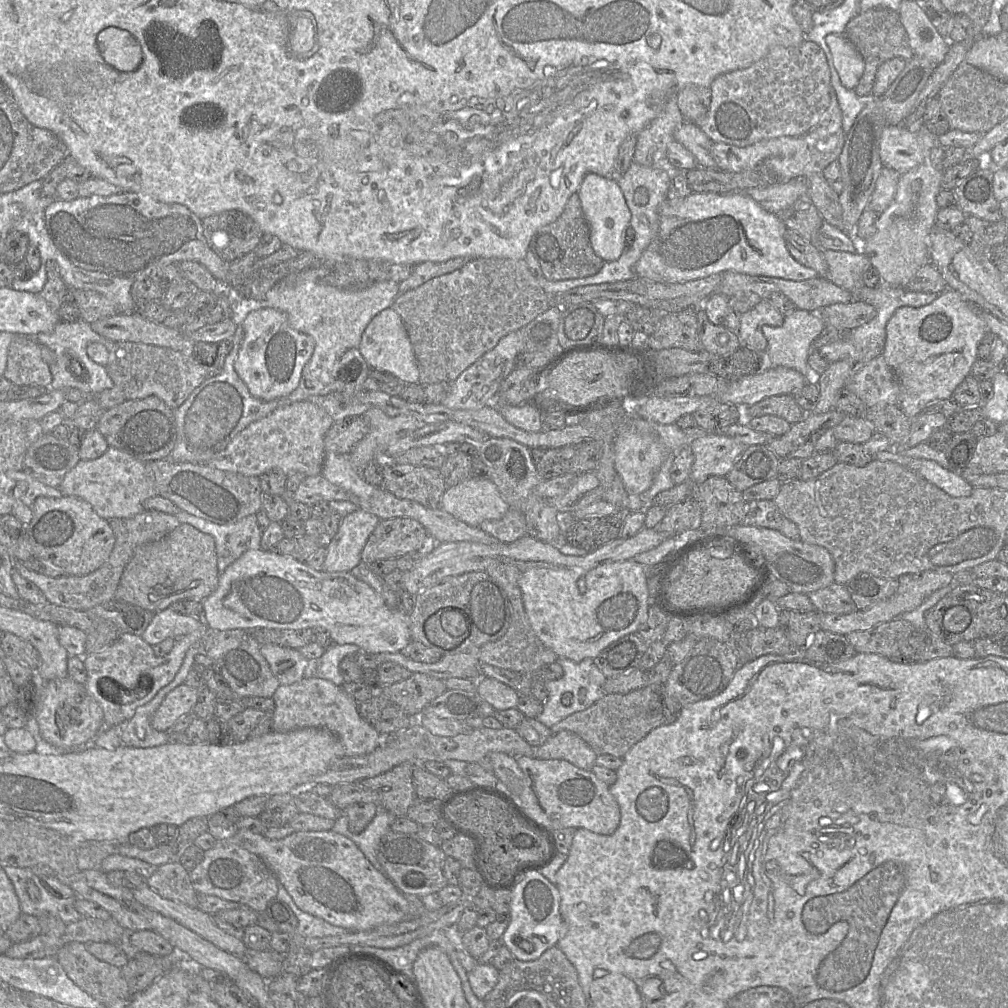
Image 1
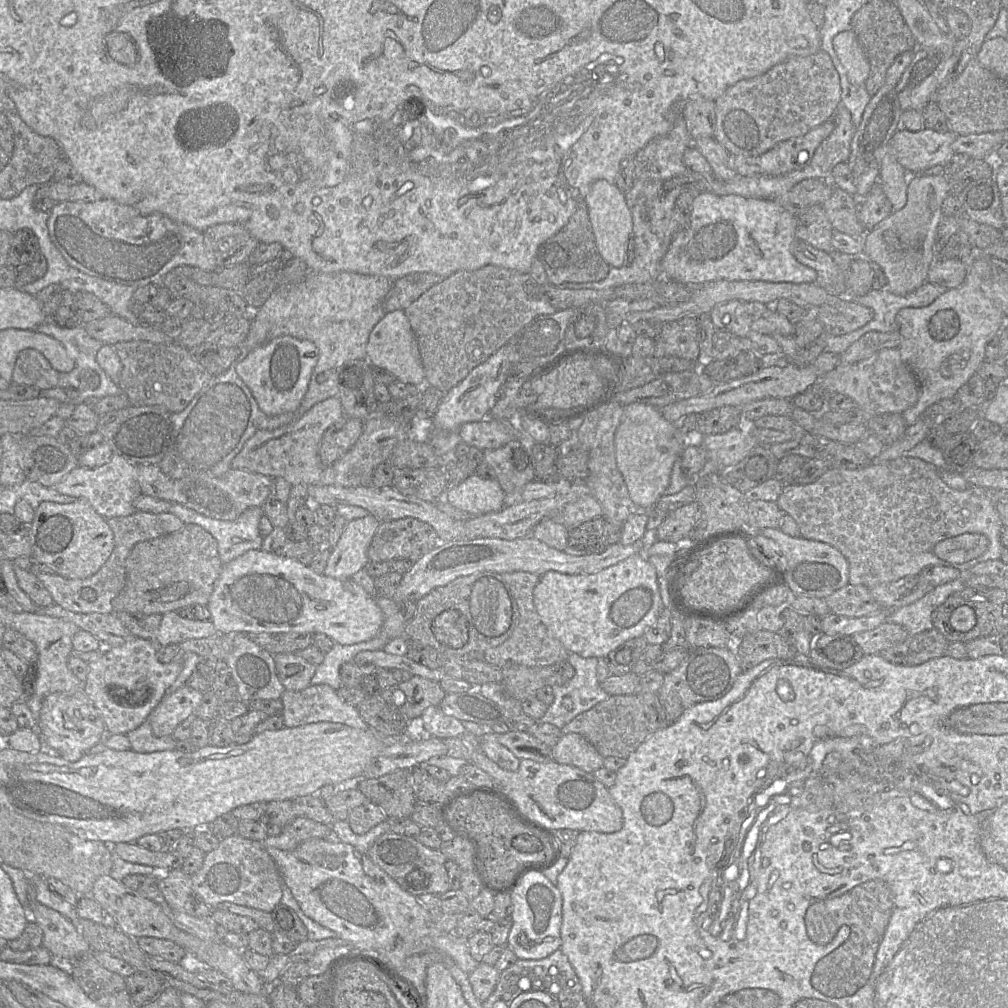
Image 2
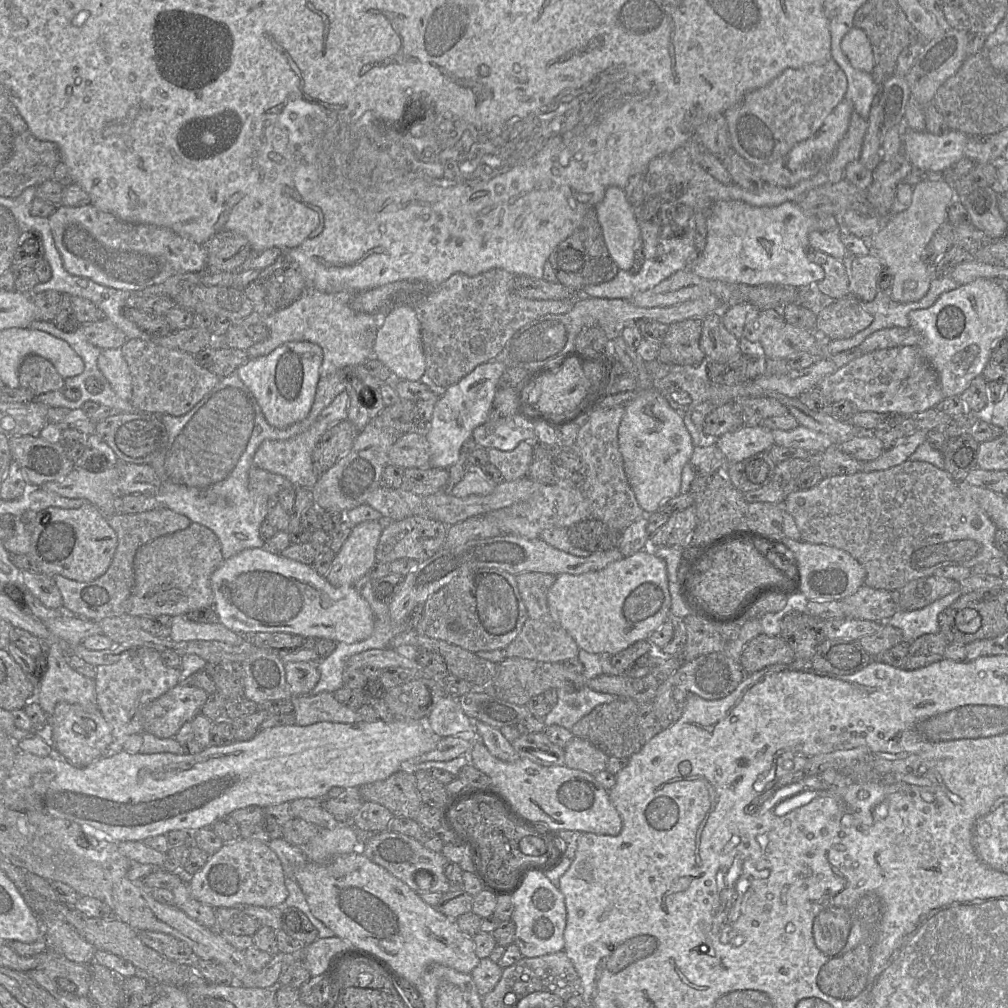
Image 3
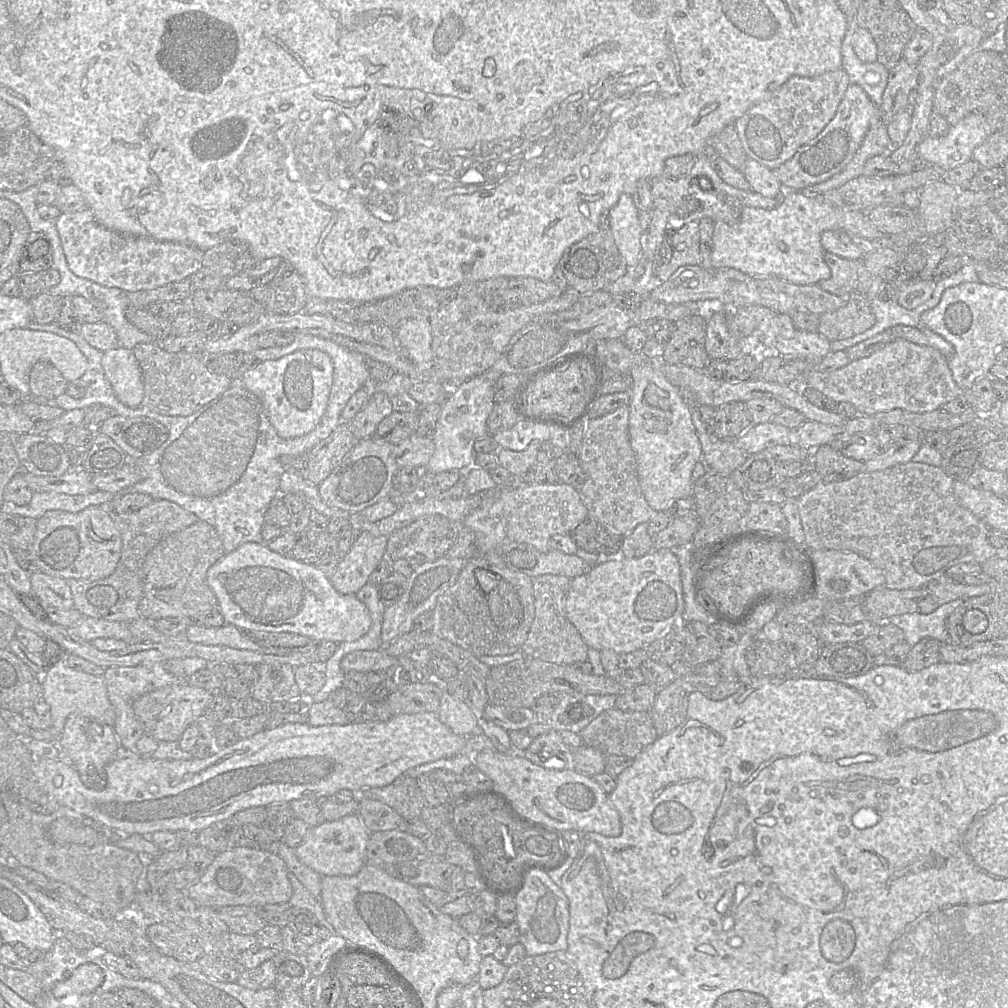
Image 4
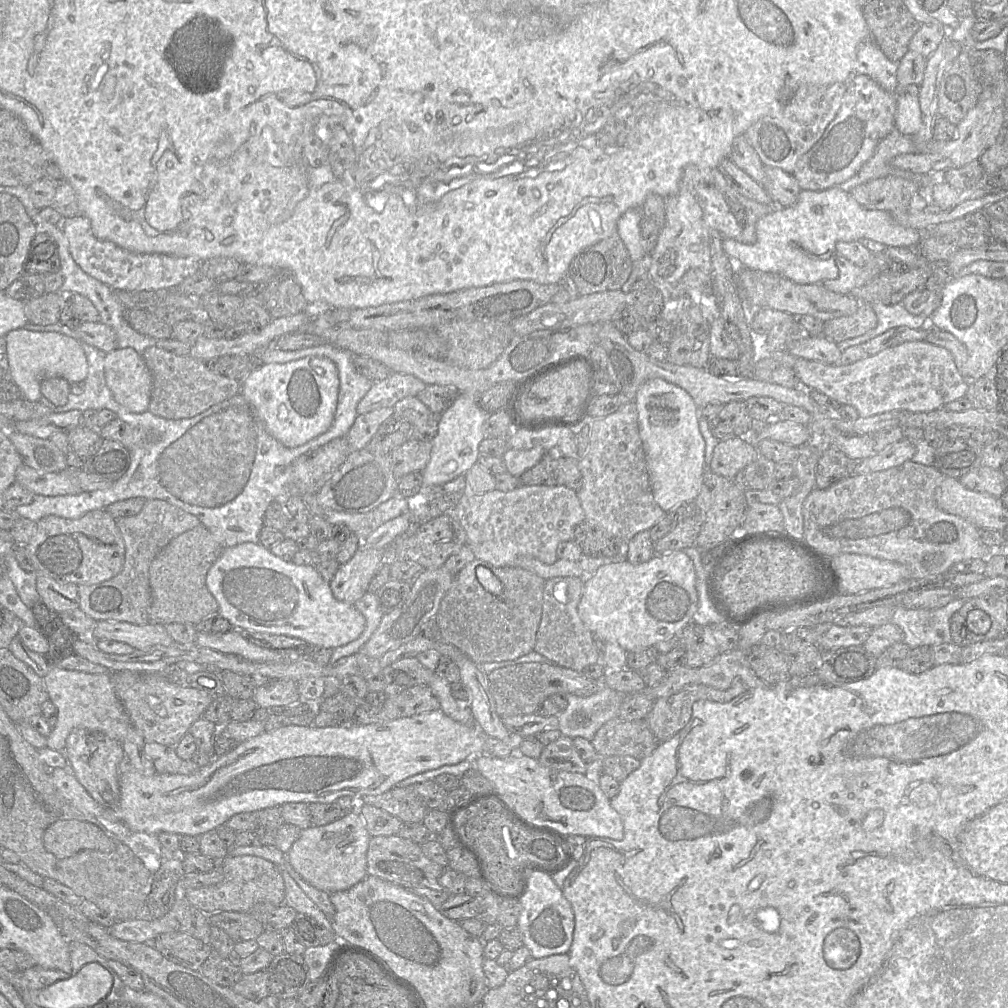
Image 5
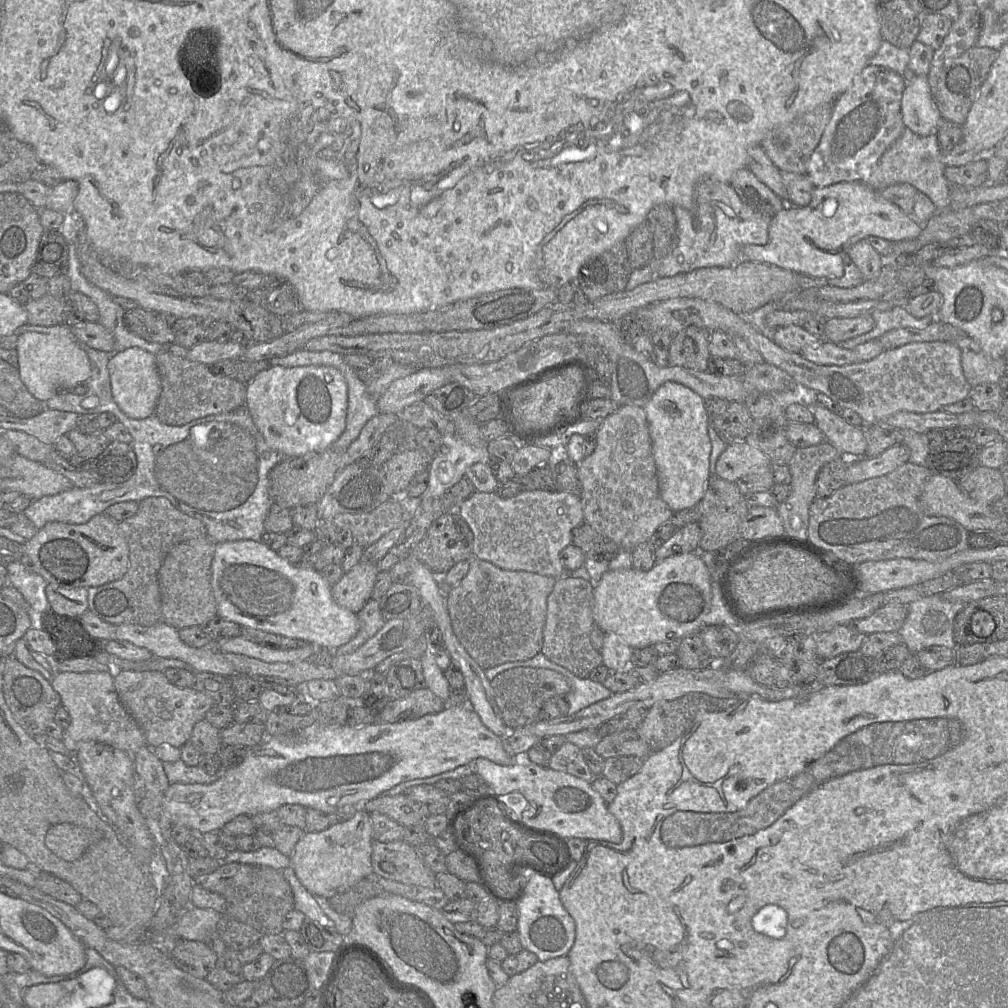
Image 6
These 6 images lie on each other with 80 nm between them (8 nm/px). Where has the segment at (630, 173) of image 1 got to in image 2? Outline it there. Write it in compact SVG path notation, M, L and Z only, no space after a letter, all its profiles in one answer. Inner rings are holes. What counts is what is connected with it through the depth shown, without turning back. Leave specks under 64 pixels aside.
M680 116L667 134L653 139L635 155L634 182L625 192L626 202L632 214L634 232L634 247L633 250L631 246L628 248L626 264L622 267L611 266L603 280L563 283L559 287L603 290L624 284L653 282L663 277L661 261L674 236L687 226L687 216L676 207L676 200L683 191L682 187L666 191L664 182L691 171L683 162L683 154L692 144L693 138L684 118Z

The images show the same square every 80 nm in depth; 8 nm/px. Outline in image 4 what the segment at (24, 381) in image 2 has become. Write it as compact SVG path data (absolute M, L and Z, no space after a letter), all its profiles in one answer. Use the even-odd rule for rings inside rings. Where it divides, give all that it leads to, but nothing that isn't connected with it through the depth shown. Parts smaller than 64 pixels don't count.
M46 361L36 362L29 372L29 388L32 396L53 399L66 393L68 384L57 368Z

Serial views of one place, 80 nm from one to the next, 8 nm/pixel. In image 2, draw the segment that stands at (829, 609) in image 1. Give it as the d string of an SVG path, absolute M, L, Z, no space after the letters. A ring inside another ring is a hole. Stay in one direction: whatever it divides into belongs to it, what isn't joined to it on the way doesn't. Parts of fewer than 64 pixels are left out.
M847 584L824 600L832 614L851 618L876 614L882 609L863 585Z

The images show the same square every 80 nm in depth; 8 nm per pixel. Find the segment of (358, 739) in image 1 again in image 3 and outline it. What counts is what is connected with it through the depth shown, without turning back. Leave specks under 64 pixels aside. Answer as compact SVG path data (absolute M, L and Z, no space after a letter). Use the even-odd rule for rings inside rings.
M333 693L293 696L295 725L308 726L319 722L355 723L358 713L338 702Z

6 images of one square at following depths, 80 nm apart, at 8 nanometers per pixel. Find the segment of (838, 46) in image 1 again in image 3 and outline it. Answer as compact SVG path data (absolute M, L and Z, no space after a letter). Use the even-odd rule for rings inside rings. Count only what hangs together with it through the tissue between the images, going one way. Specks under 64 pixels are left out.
M853 27L846 33L841 41L841 49L854 68L872 73L874 54L870 40L862 29Z

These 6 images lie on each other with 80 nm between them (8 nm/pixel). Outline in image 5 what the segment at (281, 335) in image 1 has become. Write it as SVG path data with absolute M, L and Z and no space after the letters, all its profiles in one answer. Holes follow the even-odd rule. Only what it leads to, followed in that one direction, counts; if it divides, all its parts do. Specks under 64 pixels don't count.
M305 357L287 363L264 364L241 383L241 395L266 431L286 447L294 448L326 432L332 425L339 393L339 374L333 361L325 357Z

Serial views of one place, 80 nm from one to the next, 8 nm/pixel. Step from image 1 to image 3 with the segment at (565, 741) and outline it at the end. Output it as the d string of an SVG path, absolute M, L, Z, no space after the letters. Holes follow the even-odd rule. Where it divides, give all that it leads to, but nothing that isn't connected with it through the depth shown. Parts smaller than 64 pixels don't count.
M574 736L564 747L565 766L594 775L605 770L608 755L586 739Z

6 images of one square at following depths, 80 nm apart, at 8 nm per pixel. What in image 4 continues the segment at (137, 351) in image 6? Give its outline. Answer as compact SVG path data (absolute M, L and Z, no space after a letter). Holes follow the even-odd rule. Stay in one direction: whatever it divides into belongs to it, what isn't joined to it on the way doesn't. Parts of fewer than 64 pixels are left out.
M118 347L103 352L102 367L116 397L124 405L136 408L144 397L142 373L132 350Z

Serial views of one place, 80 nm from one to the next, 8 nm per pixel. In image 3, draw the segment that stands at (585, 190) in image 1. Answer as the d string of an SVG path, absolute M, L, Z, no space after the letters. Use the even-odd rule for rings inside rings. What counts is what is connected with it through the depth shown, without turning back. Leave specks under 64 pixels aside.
M610 186L594 211L611 258L619 269L628 271L633 266L636 251L641 247L641 232L635 215L635 207L630 204L622 188Z

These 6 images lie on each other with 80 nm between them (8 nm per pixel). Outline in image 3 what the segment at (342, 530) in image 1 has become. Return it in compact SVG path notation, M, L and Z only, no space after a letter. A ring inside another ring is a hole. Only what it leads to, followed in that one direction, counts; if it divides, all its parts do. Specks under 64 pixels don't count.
M365 521L353 526L325 576L332 586L354 586L367 575L376 562L376 549L382 529L378 521Z

